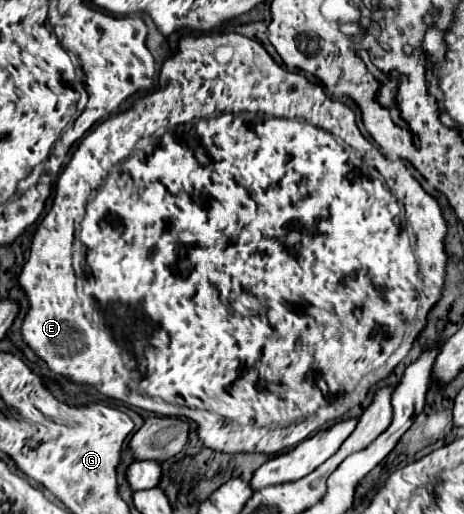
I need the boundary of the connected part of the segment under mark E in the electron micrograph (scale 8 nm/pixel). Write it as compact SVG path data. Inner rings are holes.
M226 32L226 34L200 34L200 36L194 36L194 34L182 34L180 40L178 40L178 48L176 52L164 60L162 64L162 70L160 70L160 80L158 80L158 86L140 96L128 110L124 112L118 112L118 114L112 114L110 118L106 118L102 124L98 124L88 136L82 138L82 142L78 144L78 148L74 150L72 154L72 160L68 162L68 166L64 168L64 172L60 174L56 186L54 186L54 202L52 202L52 208L50 212L46 214L46 218L36 226L36 234L32 238L32 248L30 248L30 258L28 262L24 264L20 276L18 276L18 284L20 288L26 292L26 298L28 298L28 312L24 316L24 322L22 322L22 342L46 364L46 368L56 374L56 376L62 376L66 380L70 380L72 384L78 384L78 386L92 386L96 392L112 398L112 400L118 400L118 402L124 402L126 406L134 406L134 408L142 408L142 410L148 410L148 412L154 412L154 414L160 414L160 416L186 416L186 418L194 421L197 425L198 438L204 442L204 446L212 448L212 450L218 450L218 452L226 452L226 454L236 454L236 452L260 452L260 454L278 454L286 448L294 448L296 444L300 444L302 440L310 438L314 432L320 430L320 426L328 420L336 420L340 418L344 412L348 412L350 408L358 406L364 398L366 398L366 392L368 390L362 390L362 392L354 392L356 386L360 384L360 380L374 370L374 366L380 366L378 368L378 382L384 380L392 370L394 366L410 352L414 340L418 338L418 334L424 330L426 326L426 316L430 309L440 300L442 290L444 288L444 276L446 276L446 260L448 260L448 254L446 254L446 248L444 248L444 238L446 238L446 224L442 222L442 210L438 206L438 202L428 194L424 192L424 188L412 178L412 174L408 172L406 164L404 162L392 162L388 158L384 158L378 148L374 144L370 144L364 136L360 136L360 130L356 126L356 114L354 110L340 102L340 100L332 100L326 96L324 88L320 84L314 84L310 82L304 74L296 74L296 72L288 72L284 68L280 68L272 58L270 54L256 42L256 40L250 40L242 34L236 34L236 32ZM406 212L406 220L408 220L408 232L404 228L402 218ZM82 220L82 226L80 226L80 240L84 242L86 246L86 260L88 260L88 270L94 278L94 286L98 286L98 290L102 290L102 300L92 300L92 306L94 306L94 312L90 312L90 308L86 310L82 306L82 300L78 298L78 292L76 292L76 278L74 278L74 268L72 268L72 244L74 244L74 228L76 228L76 222ZM414 310L416 312L416 320L410 322L406 326L406 318L414 318Z

